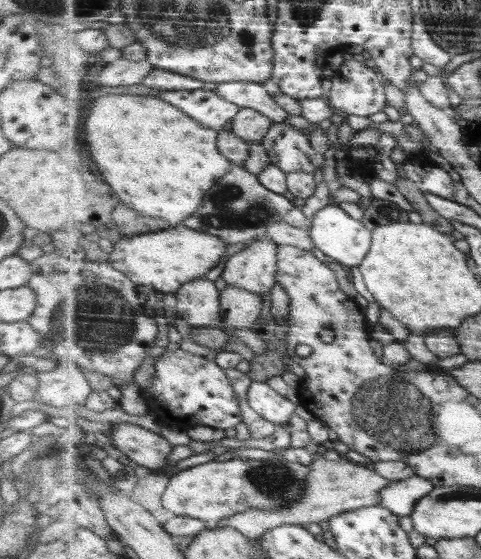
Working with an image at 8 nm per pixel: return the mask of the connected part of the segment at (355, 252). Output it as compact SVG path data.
M329 204L315 214L310 235L314 244L325 252L328 259L349 267L362 265L374 244L374 231L367 228L363 220L349 216L339 204Z

